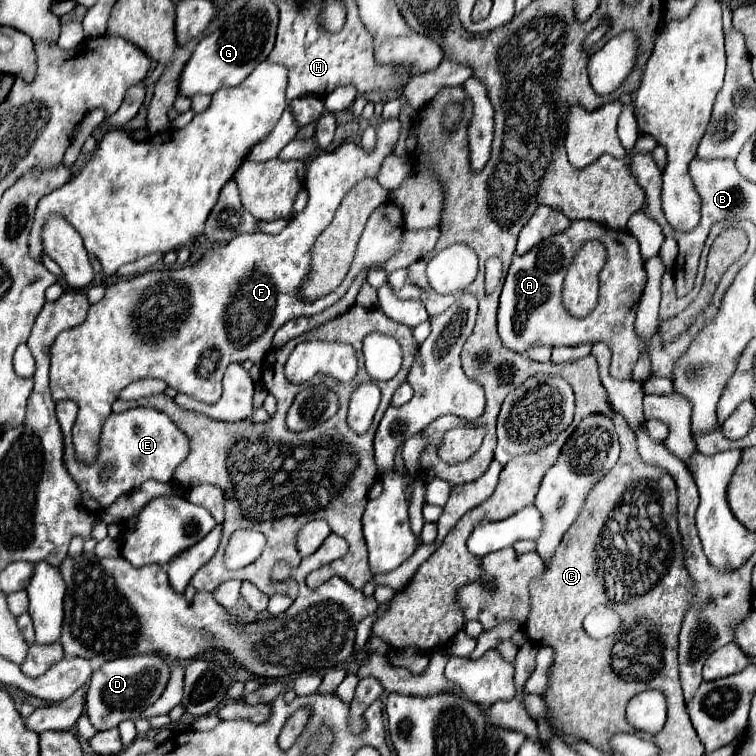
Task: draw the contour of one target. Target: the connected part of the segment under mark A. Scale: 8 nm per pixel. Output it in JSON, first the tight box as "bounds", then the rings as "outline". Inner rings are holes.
{"bounds":[498,221,720,379],"outline":[[[572,221],[570,227],[562,233],[552,235],[550,239],[540,241],[536,247],[532,247],[526,255],[514,255],[502,295],[500,295],[500,307],[498,307],[498,335],[504,347],[516,353],[524,353],[536,345],[584,345],[584,343],[606,343],[612,351],[612,363],[610,363],[610,375],[614,379],[632,379],[632,369],[640,355],[648,353],[652,375],[656,377],[672,377],[672,369],[676,359],[686,351],[688,343],[696,337],[698,329],[704,327],[706,321],[712,319],[712,313],[718,311],[720,295],[714,293],[710,305],[696,317],[694,325],[680,333],[670,343],[662,343],[660,329],[650,337],[648,343],[642,341],[642,337],[634,329],[636,321],[636,303],[640,301],[640,295],[646,285],[646,271],[644,271],[644,259],[640,255],[638,243],[628,231],[612,231],[596,221]],[[586,241],[600,241],[606,251],[608,259],[606,265],[600,271],[600,293],[598,293],[598,305],[588,317],[572,317],[566,307],[562,305],[562,281],[566,277],[568,265],[572,263],[572,257],[576,255],[578,247]],[[520,313],[526,313],[526,321],[520,327]]]}

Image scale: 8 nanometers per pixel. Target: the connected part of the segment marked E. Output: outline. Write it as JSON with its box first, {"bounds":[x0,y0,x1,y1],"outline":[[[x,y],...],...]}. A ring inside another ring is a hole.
{"bounds":[56,399,188,513],"outline":[[[70,399],[56,403],[56,417],[62,427],[64,438],[64,463],[68,473],[74,477],[82,491],[82,503],[88,511],[100,513],[100,509],[106,509],[110,503],[114,503],[120,495],[140,487],[140,483],[154,479],[160,483],[168,483],[172,479],[174,469],[186,459],[188,455],[188,437],[182,435],[182,431],[172,423],[172,419],[156,409],[144,409],[136,407],[124,413],[110,413],[104,421],[100,434],[98,456],[94,465],[82,465],[75,459],[74,443],[72,443],[72,427],[78,415],[78,405]],[[104,463],[114,465],[114,473],[108,481],[100,481],[100,471]]]}

